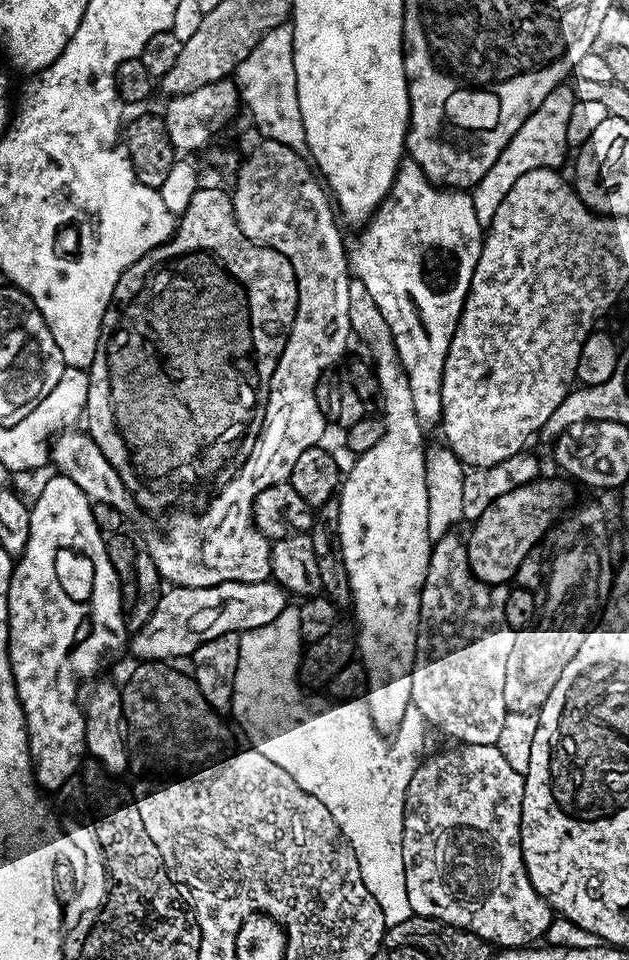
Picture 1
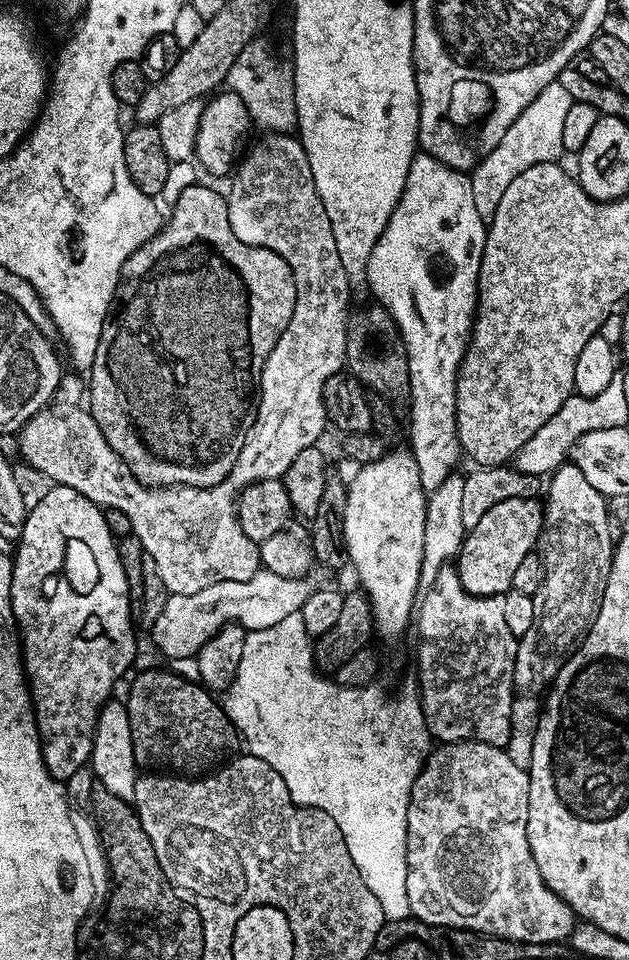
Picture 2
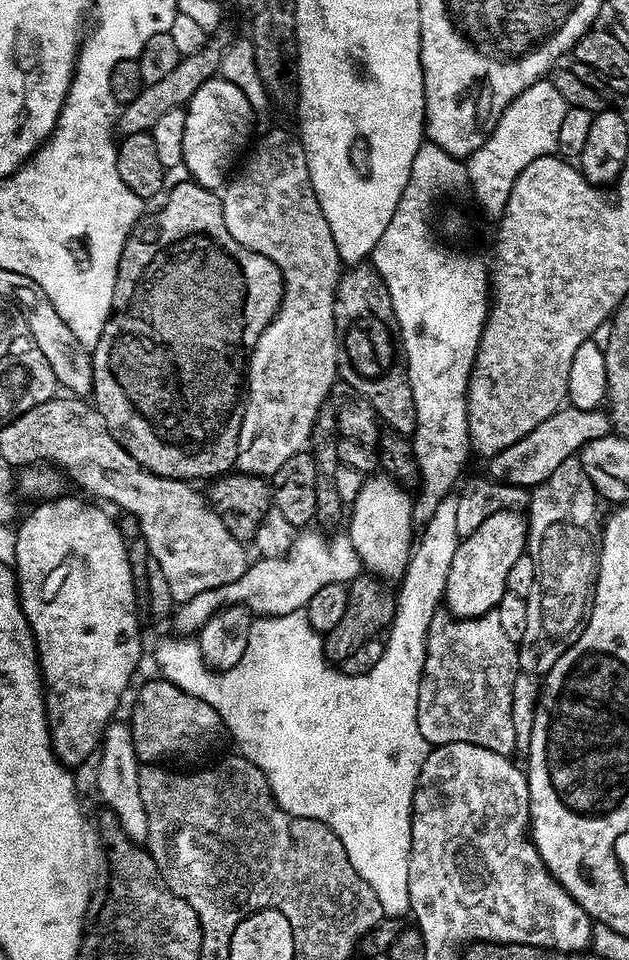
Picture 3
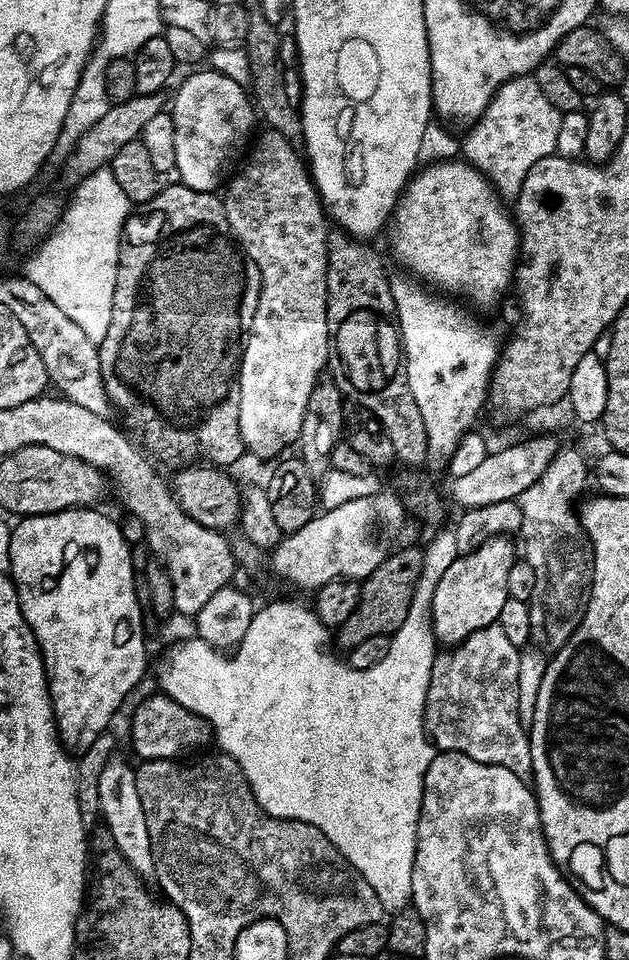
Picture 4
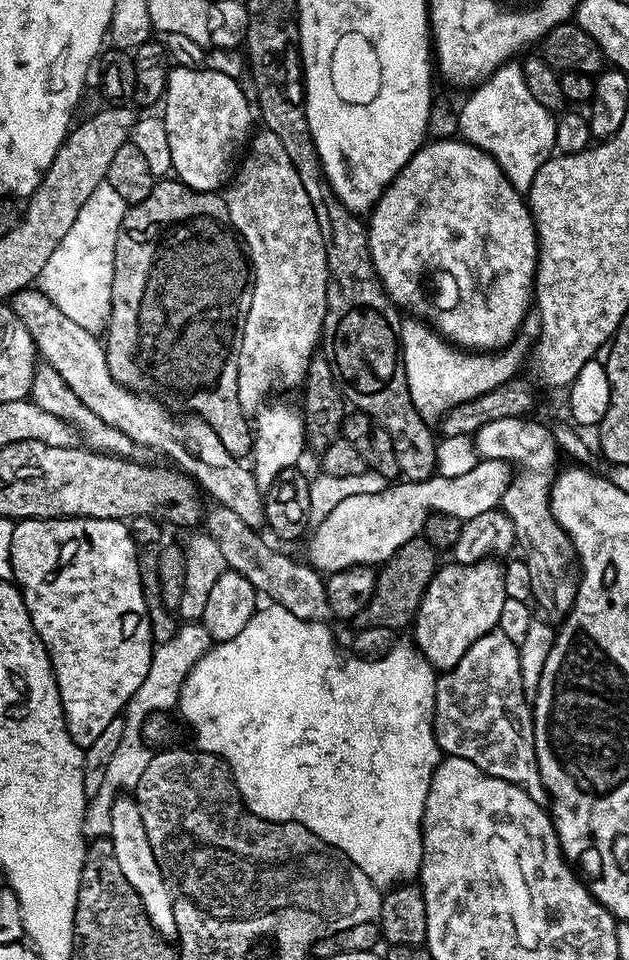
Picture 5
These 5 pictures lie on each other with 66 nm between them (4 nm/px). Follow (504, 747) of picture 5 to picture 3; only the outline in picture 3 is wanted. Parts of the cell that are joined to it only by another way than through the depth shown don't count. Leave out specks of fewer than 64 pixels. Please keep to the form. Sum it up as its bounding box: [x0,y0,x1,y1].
[418,610,518,757]

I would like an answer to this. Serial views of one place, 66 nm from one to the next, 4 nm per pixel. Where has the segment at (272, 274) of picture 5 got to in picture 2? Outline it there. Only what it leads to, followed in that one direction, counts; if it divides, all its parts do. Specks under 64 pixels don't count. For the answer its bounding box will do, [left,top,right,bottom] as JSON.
[226,134,350,486]

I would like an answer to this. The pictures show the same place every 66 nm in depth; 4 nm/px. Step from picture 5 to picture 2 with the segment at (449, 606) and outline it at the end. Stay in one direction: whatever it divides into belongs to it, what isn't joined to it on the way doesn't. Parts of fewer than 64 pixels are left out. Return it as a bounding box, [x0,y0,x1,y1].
[454,498,544,596]

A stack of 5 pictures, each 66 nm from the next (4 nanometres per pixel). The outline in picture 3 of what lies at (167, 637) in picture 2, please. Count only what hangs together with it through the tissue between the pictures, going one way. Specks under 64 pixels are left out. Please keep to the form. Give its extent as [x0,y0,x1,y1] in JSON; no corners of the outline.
[170,530,362,633]

